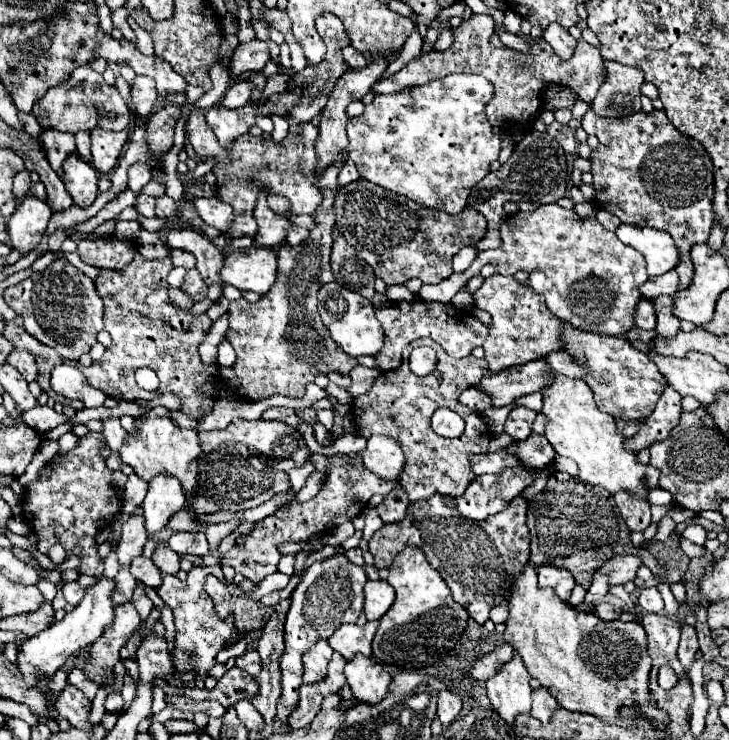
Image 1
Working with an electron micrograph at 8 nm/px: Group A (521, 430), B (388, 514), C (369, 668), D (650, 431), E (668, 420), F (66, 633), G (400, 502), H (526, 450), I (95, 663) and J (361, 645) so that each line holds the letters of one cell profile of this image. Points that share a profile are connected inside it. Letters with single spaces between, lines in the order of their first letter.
A
B G
C
D E
F
H
I
J

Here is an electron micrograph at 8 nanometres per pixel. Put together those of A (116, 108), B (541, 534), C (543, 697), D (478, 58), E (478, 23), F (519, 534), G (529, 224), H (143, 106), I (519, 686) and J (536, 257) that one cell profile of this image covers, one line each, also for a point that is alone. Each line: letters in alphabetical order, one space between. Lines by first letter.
A
B
C
D E
F
G J
H
I

